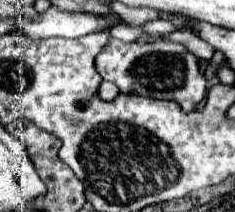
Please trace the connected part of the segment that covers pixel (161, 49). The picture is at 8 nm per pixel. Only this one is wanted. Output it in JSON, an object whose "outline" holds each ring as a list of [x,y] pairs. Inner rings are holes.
{"outline":[[[109,38],[105,48],[95,58],[95,68],[103,76],[119,86],[121,94],[141,94],[151,98],[177,100],[185,112],[193,110],[205,96],[205,76],[199,68],[199,58],[193,56],[183,44],[161,38],[157,42],[133,42],[125,44],[117,38]]]}

